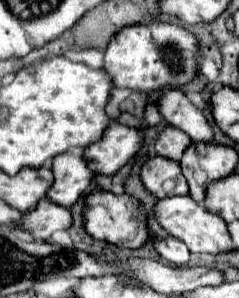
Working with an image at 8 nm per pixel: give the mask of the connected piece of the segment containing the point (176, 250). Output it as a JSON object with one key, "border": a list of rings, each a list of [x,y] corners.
{"border":[[[169,237],[169,239],[157,239],[155,243],[159,255],[163,259],[167,259],[169,263],[175,263],[177,267],[183,267],[183,265],[189,265],[191,261],[191,251],[187,249],[187,245],[175,237]]]}

